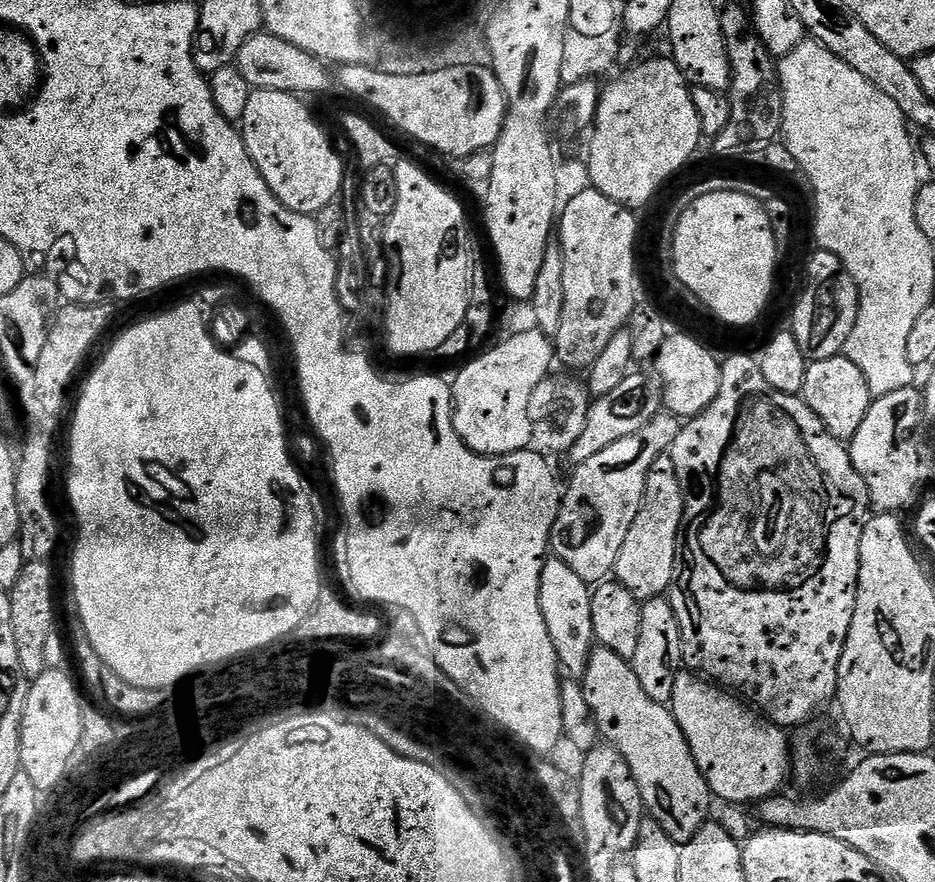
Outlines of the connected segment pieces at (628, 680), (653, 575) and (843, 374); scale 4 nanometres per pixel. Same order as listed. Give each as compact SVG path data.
M593 647L592 657L586 666L582 683L586 702L590 702L590 710L594 710L594 718L598 718L600 735L626 760L634 781L638 784L638 790L641 791L641 800L647 815L661 824L662 829L674 843L683 846L698 834L700 828L709 819L708 811L711 810L712 804L714 805L714 797L712 791L708 789L702 770L698 770L698 762L694 762L694 754L678 722L672 717L671 707L654 702L654 698L649 698L646 690L642 690L638 682L638 674L634 674L631 663L614 654L614 650Z
M671 455L660 456L650 466L650 474L646 478L646 490L642 498L642 506L638 518L634 518L634 526L630 526L630 534L626 534L626 543L618 553L618 562L614 573L615 583L626 586L630 594L643 602L653 600L655 596L664 596L672 587L676 579L676 558L681 547L680 533L684 527L684 499L682 498L682 486L678 486L678 474L674 474L674 462Z
M841 354L809 363L802 399L808 403L810 410L814 410L835 440L851 442L854 434L858 434L858 426L862 426L862 418L866 418L874 397L870 386L866 386L862 370L858 370L848 356Z

